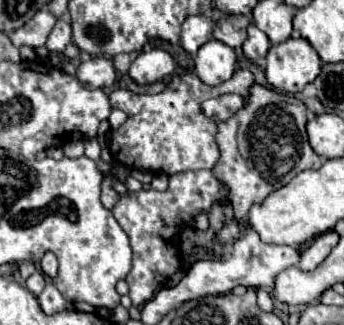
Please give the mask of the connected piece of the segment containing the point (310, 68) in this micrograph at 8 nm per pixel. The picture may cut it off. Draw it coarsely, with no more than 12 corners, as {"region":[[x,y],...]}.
{"region":[[302,37],[272,45],[266,79],[298,93],[320,73],[322,61]]}

